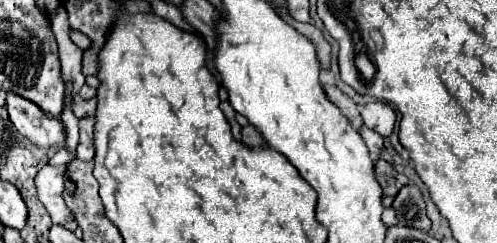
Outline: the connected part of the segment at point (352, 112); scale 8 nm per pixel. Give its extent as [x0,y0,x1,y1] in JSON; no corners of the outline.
[323,85,363,129]

